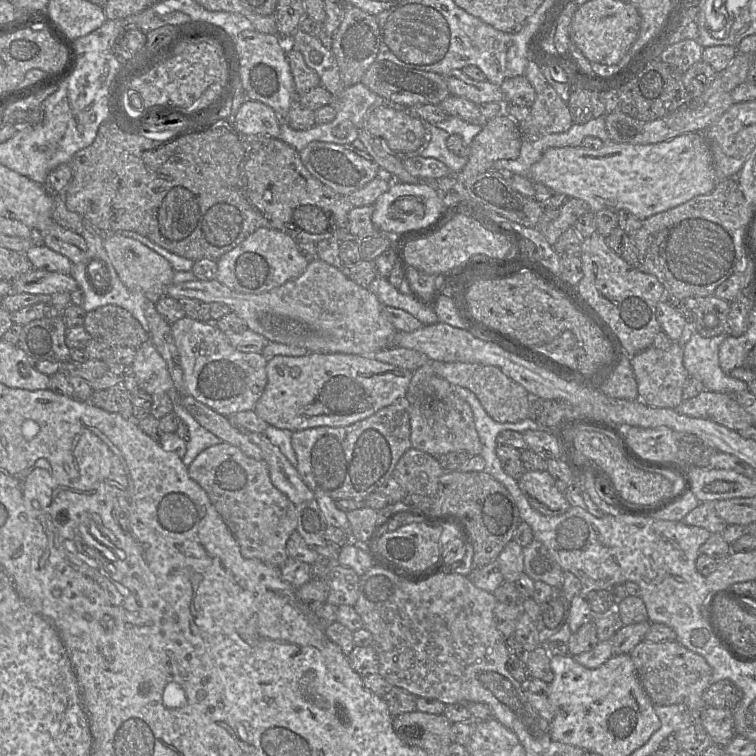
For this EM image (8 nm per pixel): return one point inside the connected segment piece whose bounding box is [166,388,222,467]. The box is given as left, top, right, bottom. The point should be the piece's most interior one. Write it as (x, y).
(200, 438)

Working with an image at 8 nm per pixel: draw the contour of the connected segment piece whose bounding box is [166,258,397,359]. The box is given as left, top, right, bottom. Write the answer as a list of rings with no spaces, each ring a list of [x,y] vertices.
[[[317,258],[310,261],[306,270],[297,278],[260,294],[241,293],[231,290],[218,280],[193,280],[171,284],[166,296],[180,299],[182,297],[197,299],[206,303],[223,303],[231,312],[237,314],[246,323],[247,328],[264,336],[271,342],[296,346],[309,353],[343,353],[373,358],[384,349],[393,347],[393,336],[397,332],[384,315],[384,305],[368,288],[350,280],[340,268],[332,266]]]

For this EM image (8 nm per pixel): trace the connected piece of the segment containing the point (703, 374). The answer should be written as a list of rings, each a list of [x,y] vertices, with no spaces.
[[[695,332],[689,341],[684,345],[683,363],[691,377],[699,379],[705,390],[725,392],[736,394],[742,391],[748,391],[748,384],[742,380],[730,377],[725,374],[719,364],[719,348],[726,335],[717,335],[714,337],[703,337]]]

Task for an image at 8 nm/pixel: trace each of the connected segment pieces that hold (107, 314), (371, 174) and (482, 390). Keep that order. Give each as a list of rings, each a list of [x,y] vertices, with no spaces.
[[[109,304],[86,313],[83,327],[92,339],[105,343],[110,347],[139,347],[150,340],[149,333],[126,310]]]
[[[312,141],[300,152],[300,159],[312,176],[320,180],[335,192],[349,195],[372,181],[383,171],[367,153],[355,148],[352,144],[341,145],[322,141]]]
[[[431,361],[434,374],[473,392],[487,414],[499,423],[515,423],[529,417],[532,396],[520,384],[506,376],[499,368],[490,365],[462,362]]]

